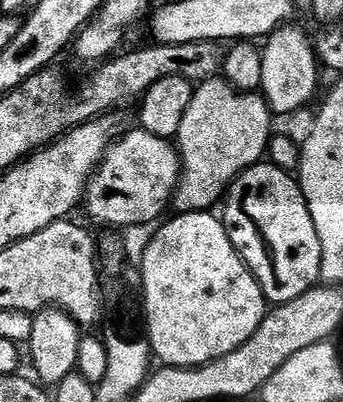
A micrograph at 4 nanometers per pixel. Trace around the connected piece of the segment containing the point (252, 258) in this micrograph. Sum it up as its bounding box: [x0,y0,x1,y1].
[222,161,321,304]

